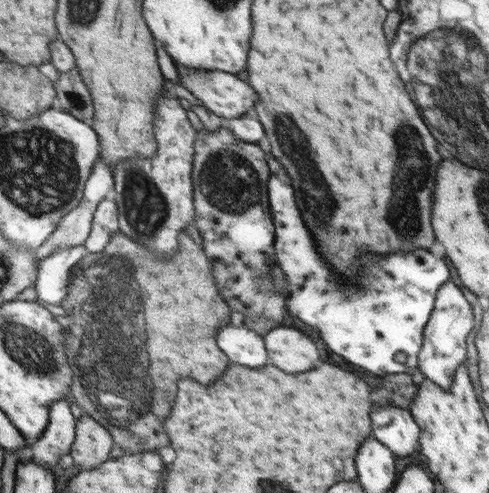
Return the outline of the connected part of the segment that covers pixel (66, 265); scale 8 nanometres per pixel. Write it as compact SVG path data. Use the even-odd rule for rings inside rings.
M86 244L61 248L56 254L42 259L35 284L39 299L46 303L59 305L67 297L71 269L81 258L89 253Z

